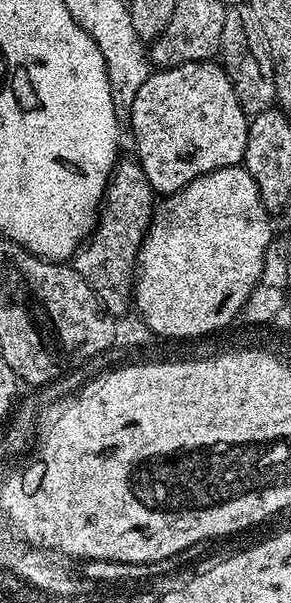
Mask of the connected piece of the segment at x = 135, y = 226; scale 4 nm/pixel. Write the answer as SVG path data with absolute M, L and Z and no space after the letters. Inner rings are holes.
M123 160L115 162L107 191L103 194L95 230L79 246L79 252L73 258L73 267L81 275L81 279L91 285L99 302L112 315L120 315L132 304L139 249L151 226L151 215L157 208L157 194L138 160Z

